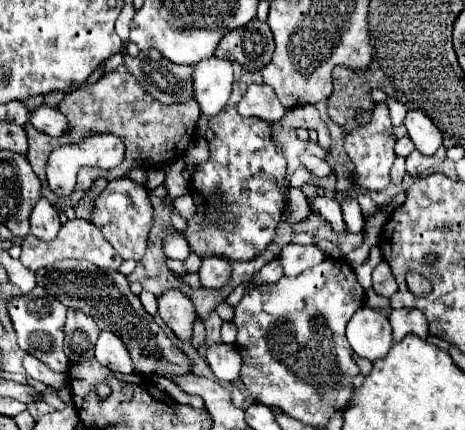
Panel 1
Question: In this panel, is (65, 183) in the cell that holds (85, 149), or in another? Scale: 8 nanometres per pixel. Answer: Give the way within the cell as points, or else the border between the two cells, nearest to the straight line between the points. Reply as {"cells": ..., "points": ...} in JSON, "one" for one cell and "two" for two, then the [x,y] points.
{"cells":"one","points":[[68,164]]}

